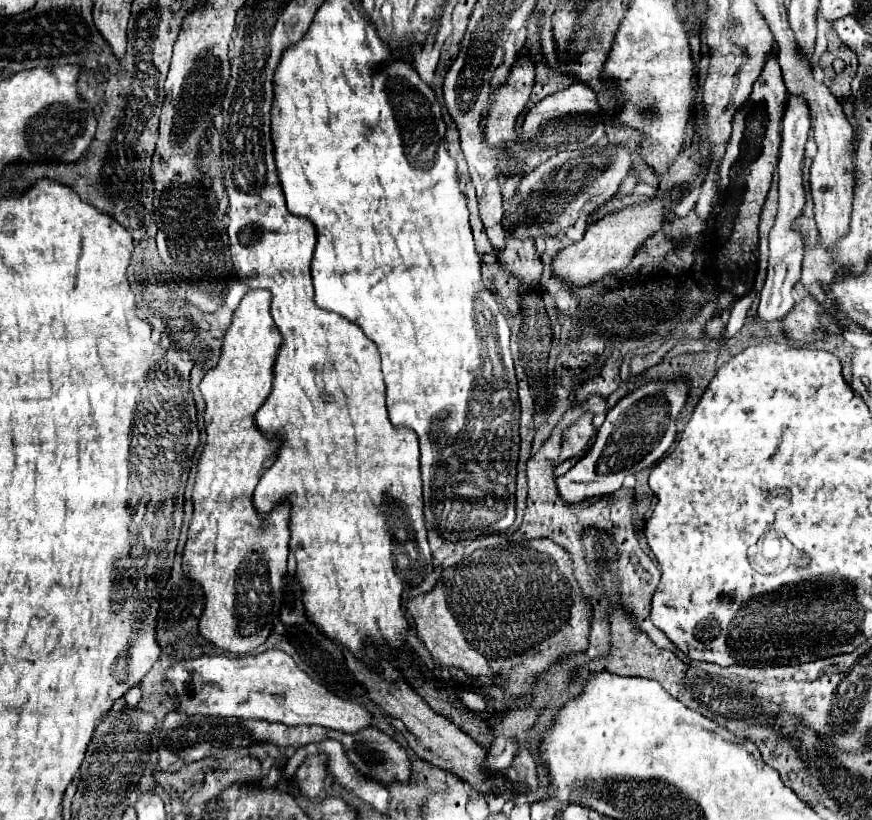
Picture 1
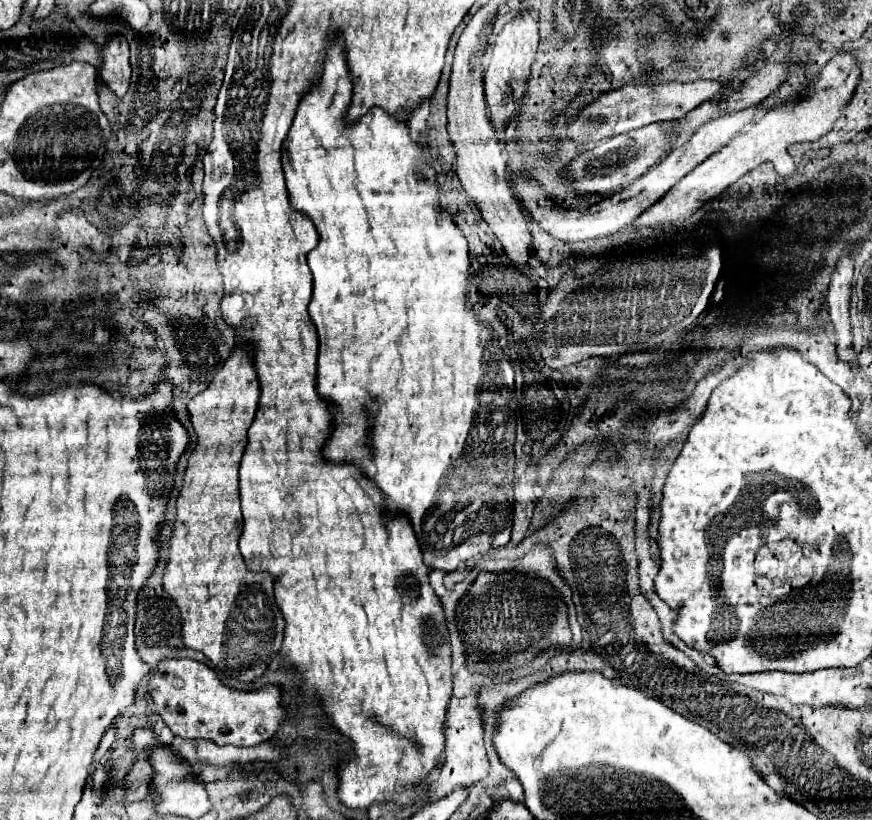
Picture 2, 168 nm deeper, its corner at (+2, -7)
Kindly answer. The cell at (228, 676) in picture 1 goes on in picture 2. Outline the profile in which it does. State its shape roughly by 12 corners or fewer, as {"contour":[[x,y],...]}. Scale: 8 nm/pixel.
{"contour":[[165,659],[149,695],[187,739],[257,745],[287,709],[279,685],[239,691]]}

